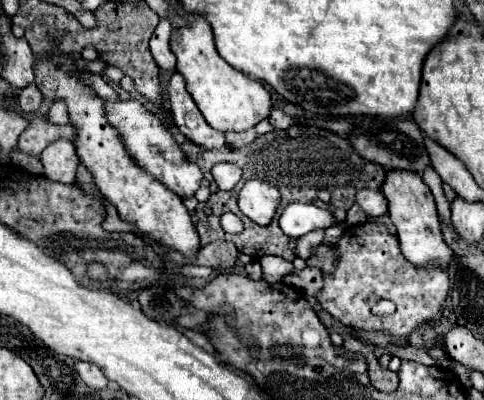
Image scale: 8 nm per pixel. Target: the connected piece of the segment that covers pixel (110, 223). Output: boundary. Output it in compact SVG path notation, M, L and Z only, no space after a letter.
M105 200L105 210L107 210L107 216L105 216L103 228L107 228L107 232L133 232L133 234L139 234L139 230L133 224L127 224L119 218L117 210L107 200Z

